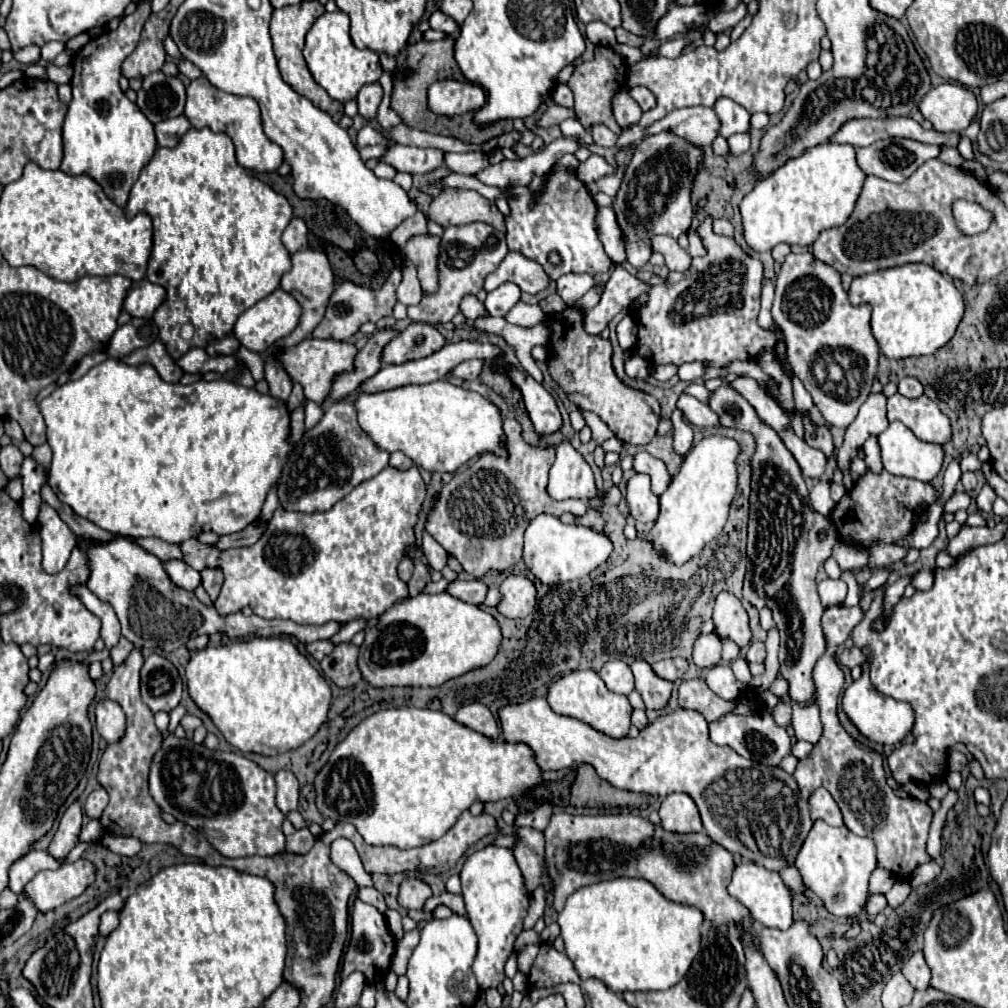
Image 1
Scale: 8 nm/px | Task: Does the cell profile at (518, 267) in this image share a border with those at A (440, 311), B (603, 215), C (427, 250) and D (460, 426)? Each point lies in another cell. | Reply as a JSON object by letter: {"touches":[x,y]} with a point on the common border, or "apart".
{"A":{"touches":[495,269]},"B":"apart","C":"apart","D":"apart"}

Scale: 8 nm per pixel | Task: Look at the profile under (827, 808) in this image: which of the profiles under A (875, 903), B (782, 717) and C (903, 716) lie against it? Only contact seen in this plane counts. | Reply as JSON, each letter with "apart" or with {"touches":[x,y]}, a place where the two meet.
{"A":"apart","B":"apart","C":"apart"}

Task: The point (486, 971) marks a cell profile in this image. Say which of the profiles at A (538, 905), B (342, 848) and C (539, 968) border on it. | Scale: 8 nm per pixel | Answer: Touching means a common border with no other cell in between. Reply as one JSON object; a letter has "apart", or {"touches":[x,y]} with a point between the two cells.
{"A":{"touches":[526,911]},"B":"apart","C":"apart"}

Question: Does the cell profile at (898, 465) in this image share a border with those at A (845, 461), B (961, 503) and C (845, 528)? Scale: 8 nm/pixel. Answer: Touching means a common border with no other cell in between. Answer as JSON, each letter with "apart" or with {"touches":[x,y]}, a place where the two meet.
{"A":{"touches":[882,431]},"B":"apart","C":{"touches":[906,477]}}

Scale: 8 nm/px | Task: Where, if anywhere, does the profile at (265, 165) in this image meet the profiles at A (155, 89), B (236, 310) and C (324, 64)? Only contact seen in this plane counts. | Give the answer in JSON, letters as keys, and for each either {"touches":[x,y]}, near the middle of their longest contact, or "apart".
{"A":{"touches":[185,101]},"B":{"touches":[233,147]},"C":"apart"}

